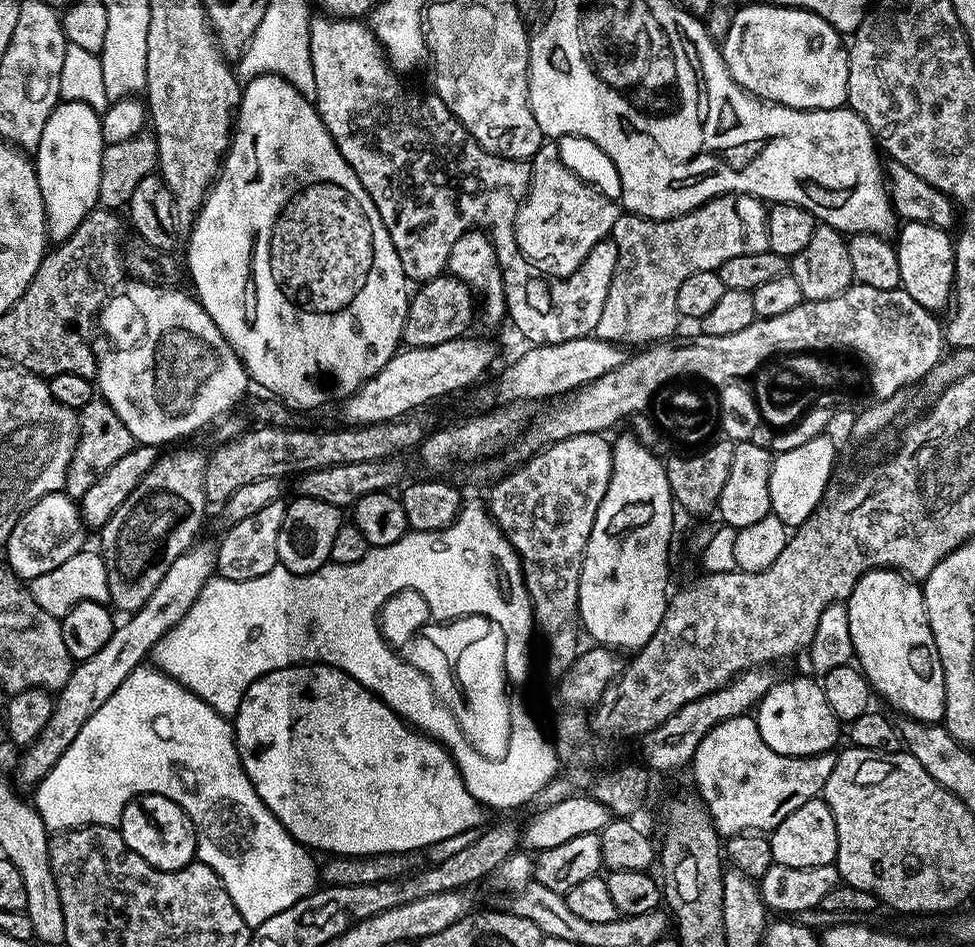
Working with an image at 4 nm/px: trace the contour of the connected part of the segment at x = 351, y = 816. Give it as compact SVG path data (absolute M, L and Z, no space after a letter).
M311 662L306 664L291 664L288 668L274 670L262 678L258 678L246 690L246 694L240 703L240 709L236 711L234 717L234 731L236 734L236 749L240 755L240 761L246 770L246 774L250 778L250 782L254 786L254 790L258 794L258 798L262 798L264 805L274 814L274 818L278 818L278 822L282 822L282 826L285 830L288 831L298 843L307 846L309 849L317 850L316 848L321 848L322 851L328 852L324 854L335 854L338 856L373 856L379 852L415 852L417 850L428 850L432 848L434 844L440 843L444 839L454 838L455 835L462 834L463 831L470 830L471 828L480 828L481 825L484 824L482 822L484 820L484 812L486 813L485 805L472 797L470 790L466 790L464 780L460 777L458 766L452 761L452 755L448 753L447 748L445 748L440 741L434 740L431 736L413 728L412 725L409 724L408 721L402 719L397 712L390 710L390 706L386 706L380 701L380 697L374 695L370 690L366 690L354 678L350 678L342 670L331 668L328 664L313 664Z

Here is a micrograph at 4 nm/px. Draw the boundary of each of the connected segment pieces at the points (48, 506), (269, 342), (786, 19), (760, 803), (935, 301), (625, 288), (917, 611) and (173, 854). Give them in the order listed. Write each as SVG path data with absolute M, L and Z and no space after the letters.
M51 492L43 496L14 526L10 534L6 551L8 551L7 567L20 577L21 581L31 582L38 574L46 574L46 570L54 570L54 566L62 566L66 558L74 558L84 547L86 525L80 516L77 501L67 492Z
M262 75L255 76L243 85L240 94L240 107L236 109L234 117L234 127L232 130L232 141L228 144L228 150L224 154L224 162L220 165L220 172L216 176L216 181L212 187L208 189L208 197L204 200L204 205L200 208L200 213L196 216L196 221L192 224L188 236L188 264L186 260L186 272L192 275L192 284L194 295L200 301L201 306L206 310L206 314L210 314L210 318L214 318L214 326L218 326L218 330L222 330L222 334L226 338L226 342L230 342L230 346L238 354L238 358L244 363L244 368L248 371L248 379L253 385L261 384L268 392L276 395L275 399L283 404L289 410L297 410L296 408L320 408L323 404L328 404L331 400L339 401L345 396L349 396L351 392L356 392L370 378L374 378L374 374L378 374L378 370L382 370L382 366L386 366L386 362L390 362L390 358L395 356L402 344L404 335L404 323L406 322L406 314L408 313L408 301L410 299L410 281L404 275L402 270L402 262L398 258L398 250L394 250L394 242L390 242L390 234L386 230L386 226L382 222L382 218L378 214L378 210L374 206L374 202L370 198L370 194L366 194L366 190L362 186L362 182L358 182L358 174L354 174L354 170L346 162L346 158L342 158L342 154L338 150L338 146L334 142L332 135L326 130L326 126L322 122L322 118L316 113L316 105L307 96L303 96L301 92L295 88L290 81L283 80L280 76Z
M774 2L748 4L745 8L744 5L737 7L734 22L730 26L730 34L726 34L726 40L722 43L722 55L726 62L726 70L730 70L730 78L734 78L734 82L738 82L738 86L742 86L742 90L746 90L750 95L756 96L762 101L798 110L834 110L845 107L848 102L848 48L840 40L843 40L841 33L836 32L834 26L830 26L830 22L826 22L824 18L818 18L818 14L814 14L810 10L787 8L778 6Z
M745 714L714 726L698 742L690 771L696 783L695 795L710 814L713 828L727 838L739 832L771 833L798 806L817 799L830 778L830 770L834 770L836 757L835 751L819 752L816 756L778 754L762 742L755 719Z
M917 220L901 223L899 228L900 237L895 237L894 243L903 290L928 312L940 314L944 307L944 311L949 307L954 296L956 246L953 237L948 237L949 233L943 228Z
M731 192L725 196L715 196L714 199L706 201L702 206L681 216L672 216L669 220L646 220L642 216L622 214L618 218L618 222L614 222L610 238L618 246L618 266L614 266L614 278L610 278L610 291L606 294L606 302L602 306L602 315L598 317L598 326L594 334L600 340L613 340L615 344L621 346L629 346L628 344L647 346L653 342L669 339L673 335L671 332L676 328L676 320L681 319L680 312L676 309L678 286L682 286L682 282L686 282L686 278L690 278L690 274L698 274L702 270L714 272L722 266L722 262L726 262L726 258L738 258L738 254L758 254L768 251L768 208L765 201L761 200L759 196L745 196Z
M876 568L867 572L854 586L846 601L849 614L850 638L858 667L868 680L877 697L897 708L901 717L921 720L927 724L939 724L944 718L946 686L942 662L938 658L938 646L930 630L928 611L924 601L923 587L894 568Z
M137 796L126 806L119 822L126 846L134 850L150 866L163 872L177 872L193 863L196 854L196 831L192 819L177 804L165 796Z

